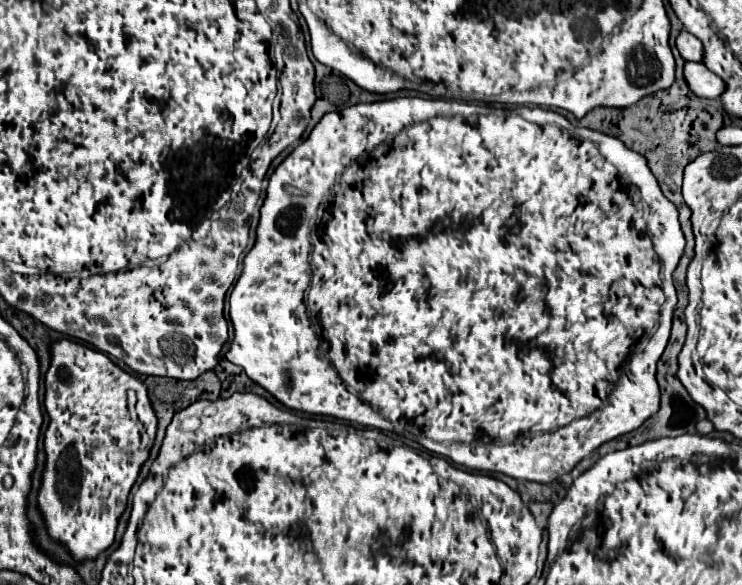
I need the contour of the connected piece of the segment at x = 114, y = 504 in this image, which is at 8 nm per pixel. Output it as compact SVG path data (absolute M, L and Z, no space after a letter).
M62 339L52 345L52 365L46 371L44 385L44 405L50 415L50 425L44 437L46 469L38 505L46 519L50 537L62 541L70 549L74 559L94 559L114 541L116 525L122 511L126 509L128 493L154 445L156 415L152 411L148 391L138 379L114 365L106 353L74 343L72 339Z

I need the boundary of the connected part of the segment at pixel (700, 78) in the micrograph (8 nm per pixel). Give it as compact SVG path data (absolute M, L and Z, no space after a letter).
M686 61L684 63L684 79L686 79L690 91L704 99L718 99L724 91L724 81L718 75L710 73L704 67L704 63Z

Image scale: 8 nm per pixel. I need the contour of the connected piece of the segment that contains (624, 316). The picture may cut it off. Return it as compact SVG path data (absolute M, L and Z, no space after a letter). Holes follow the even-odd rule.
M396 97L396 99L384 99L384 101L374 101L374 103L358 103L358 105L352 105L352 107L346 107L346 109L342 109L342 111L330 111L330 113L326 113L326 115L324 115L324 117L322 117L322 119L320 119L320 121L318 121L318 125L316 125L316 127L314 127L314 129L312 129L312 133L310 133L310 135L308 135L308 137L306 137L306 139L304 139L304 141L302 141L302 143L300 143L300 145L298 145L298 147L296 147L296 149L294 149L294 151L292 151L292 153L290 153L290 155L288 155L288 157L286 157L286 159L284 159L284 161L282 161L282 163L280 163L280 165L278 165L278 167L276 167L276 171L274 171L274 173L272 173L272 177L270 177L270 183L268 183L268 189L266 189L266 199L264 199L264 205L262 205L262 209L260 209L260 223L258 223L258 231L256 231L256 243L254 243L254 247L252 247L252 249L250 249L250 251L248 251L248 253L246 253L246 257L244 257L244 263L242 263L242 273L240 273L240 277L238 277L238 281L236 281L236 285L234 285L234 289L232 289L232 293L230 293L230 321L234 321L234 339L232 339L232 343L230 343L230 349L228 349L228 353L226 353L226 357L228 357L228 359L230 359L230 361L232 361L232 363L236 363L236 365L240 365L240 367L242 367L242 369L244 369L244 373L246 373L246 375L248 375L248 377L250 377L250 379L252 379L252 381L256 381L256 383L258 383L258 385L262 385L262 387L264 387L264 389L268 389L268 391L270 391L270 393L272 393L272 395L274 395L274 397L276 397L276 399L278 399L278 401L280 401L280 403L284 403L284 405L286 405L286 407L288 407L288 409L296 409L296 411L306 411L306 413L314 413L314 415L330 415L330 417L336 417L336 419L344 419L344 421L352 421L352 423L360 423L360 425L364 425L364 427L376 427L376 429L380 429L380 431L394 431L394 433L398 433L398 435L404 435L404 437L410 437L410 439L414 439L414 441L418 441L418 443L420 443L420 445L422 445L422 447L424 447L424 449L428 449L428 451L430 451L430 453L436 453L436 455L442 455L442 457L450 457L450 459L452 459L452 461L454 461L454 463L456 463L456 465L458 465L458 466L461 466L461 467L464 467L464 468L466 468L466 469L469 469L469 470L473 470L473 471L485 471L485 472L496 472L496 473L504 473L504 475L510 475L510 477L514 477L514 479L526 479L526 481L538 481L538 483L550 483L550 481L554 481L554 479L558 479L558 477L562 477L562 475L564 475L564 473L570 473L570 471L572 471L572 469L574 469L574 467L576 467L576 463L578 463L578 461L582 461L582 459L584 459L584 457L586 457L586 455L590 455L590 453L592 453L592 451L596 451L596 449L598 449L598 447L600 447L600 445L602 445L602 443L606 443L606 441L612 441L612 439L616 439L616 437L620 437L620 435L626 435L626 433L630 433L630 431L634 431L634 429L638 429L638 427L640 427L640 425L642 425L642 423L644 423L644 421L646 421L646 419L650 419L650 417L652 417L652 413L656 413L656 411L658 411L658 407L660 407L660 387L658 387L658 381L656 381L656 363L658 363L658 361L660 361L660 357L662 357L662 353L664 353L664 349L666 349L666 343L668 343L668 337L670 337L670 325L672 325L672 311L674 311L674 305L676 305L676 289L674 289L674 283L673 283L673 278L672 278L672 274L673 274L673 272L674 272L674 270L675 270L675 269L676 269L676 265L678 265L678 261L680 261L680 257L682 257L682 253L684 253L684 245L686 245L686 241L684 241L684 233L682 233L682 227L680 227L680 221L678 221L678 209L676 209L676 207L674 207L674 203L672 203L672 201L668 201L668 199L666 199L666 197L664 197L664 195L662 195L662 191L660 191L660 187L658 187L658 181L657 181L657 180L656 180L656 179L654 179L654 175L652 175L652 171L650 171L650 169L648 169L648 161L646 161L646 159L644 159L644 157L642 157L642 155L640 155L640 153L636 153L636 151L632 151L632 149L628 149L628 147L626 147L626 145L624 145L624 143L622 143L622 141L620 141L620 139L616 139L616 137L610 137L610 135L604 135L604 133L598 133L598 131L592 131L592 129L580 129L580 127L574 127L574 125L572 125L572 123L570 123L570 121L568 121L568 119L566 119L566 117L564 117L564 115L560 115L560 113L556 113L556 111L552 111L552 110L544 110L544 109L542 109L542 108L540 108L540 107L536 107L536 108L533 108L533 109L530 109L530 108L528 108L528 107L519 107L519 108L516 108L516 109L502 109L502 111L500 111L500 109L498 109L498 111L496 111L496 113L490 113L490 111L492 111L492 109L490 109L490 107L482 107L482 105L480 105L480 107L478 107L478 105L472 105L472 103L469 103L469 102L466 102L466 101L462 101L462 100L459 100L459 99L444 99L444 98L423 98L423 97ZM320 201L322 201L322 205L328 205L328 209L326 209L326 217L324 217L324 221L322 221L322 225L324 225L324 233L322 233L322 241L324 241L324 243L326 243L326 247L328 247L328 249L326 249L326 253L322 253L322 255L314 255L314 259L312 259L312 269L311 269L311 267L310 267L310 261L309 261L309 256L310 256L310 237L309 237L309 233L310 233L310 221L312 221L312 219L314 219L314 217L316 217L316 209L318 209L318 207L320 207ZM640 201L644 201L644 215L646 215L646 221L648 221L648 227L646 227L646 221L644 221L644 217L642 217L642 207L640 207ZM309 284L310 284L310 291L308 291L308 293L306 293L306 305L308 305L308 313L310 313L310 319L309 319L309 317L308 317L308 313L307 313L307 308L306 308L306 305L304 305L304 291L306 291L306 289L308 289L308 286L309 286ZM314 333L316 333L316 335L318 335L318 337L320 337L320 339L322 339L322 345L324 345L324 347L326 347L326 355L328 355L328 361L326 361L326 359L324 359L324 351L322 351L322 349L320 349L320 339L318 339L318 337L316 337L316 335L314 335ZM650 333L652 333L652 341L648 341L648 345L644 345L644 349L640 349L640 345L642 345L642 341L646 341L646 339L648 339L648 337L650 337Z

